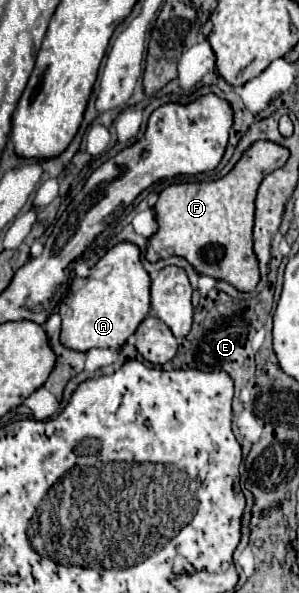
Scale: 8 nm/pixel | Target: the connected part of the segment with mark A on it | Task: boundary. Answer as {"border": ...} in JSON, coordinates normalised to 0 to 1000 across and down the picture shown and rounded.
{"border":[[[435,408],[388,411],[381,418],[368,418],[348,428],[334,445],[355,445],[368,452],[368,459],[341,472],[328,472],[328,469],[294,472],[288,482],[274,482],[254,492],[234,492],[201,513],[201,526],[194,526],[207,536],[201,577],[221,587],[241,587],[261,594],[294,594],[301,587],[395,587],[395,583],[408,583],[455,560],[455,553],[482,540],[482,533],[502,526],[502,465],[475,452],[468,422],[455,411],[435,411]]]}

